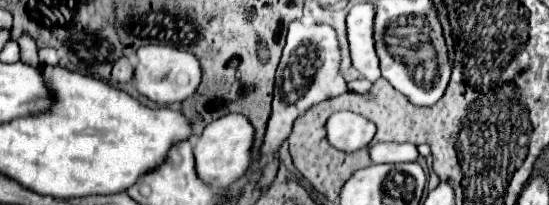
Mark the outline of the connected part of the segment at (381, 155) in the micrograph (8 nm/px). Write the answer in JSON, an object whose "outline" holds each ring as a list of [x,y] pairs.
{"outline":[[[380,142],[376,146],[368,146],[368,154],[374,164],[414,162],[418,158],[418,150],[414,144],[396,144],[396,142]]]}

